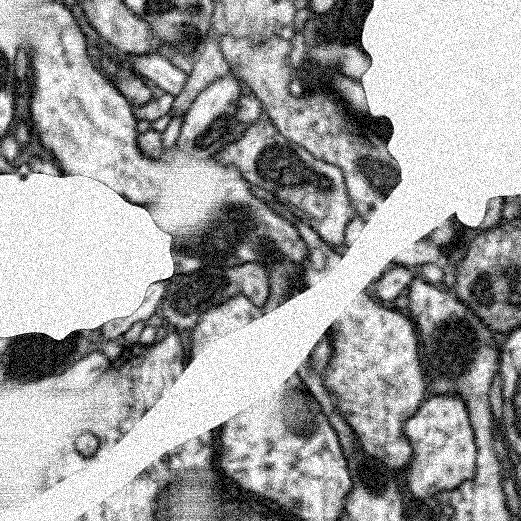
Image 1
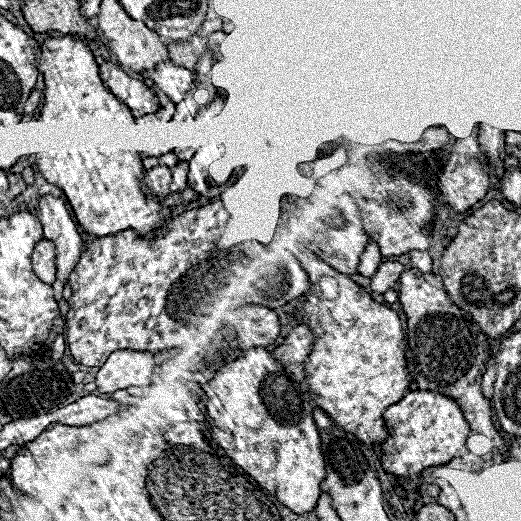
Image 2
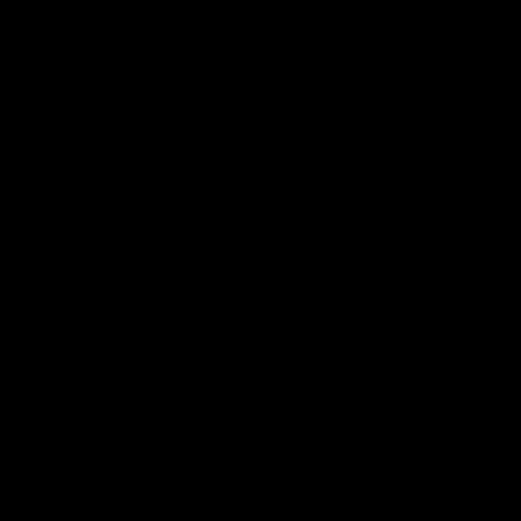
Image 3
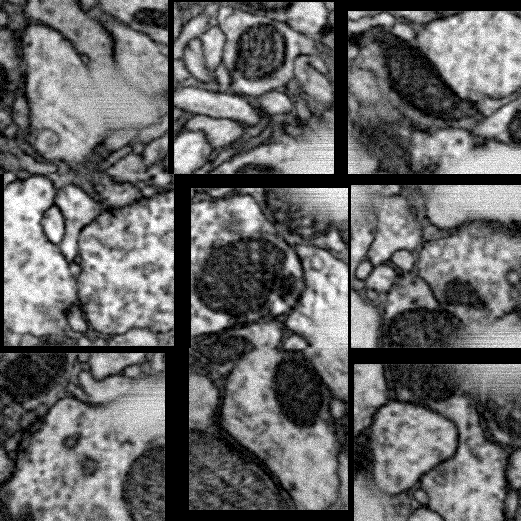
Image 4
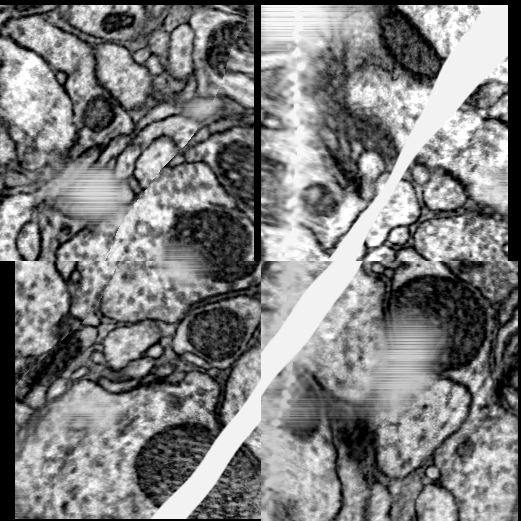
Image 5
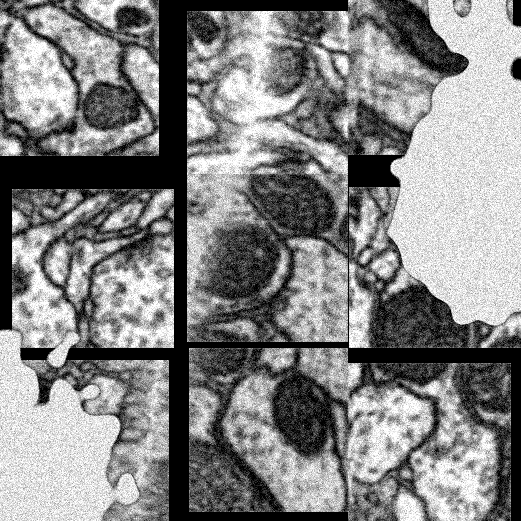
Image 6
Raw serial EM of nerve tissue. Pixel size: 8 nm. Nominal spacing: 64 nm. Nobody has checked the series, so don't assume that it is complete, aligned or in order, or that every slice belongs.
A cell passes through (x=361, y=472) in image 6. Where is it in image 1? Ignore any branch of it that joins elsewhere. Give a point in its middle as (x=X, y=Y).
(x=443, y=451)

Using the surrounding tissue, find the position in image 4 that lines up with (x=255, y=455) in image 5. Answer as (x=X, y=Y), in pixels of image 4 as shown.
(x=236, y=442)

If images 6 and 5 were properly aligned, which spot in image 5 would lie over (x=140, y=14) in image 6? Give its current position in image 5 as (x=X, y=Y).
(x=120, y=16)

